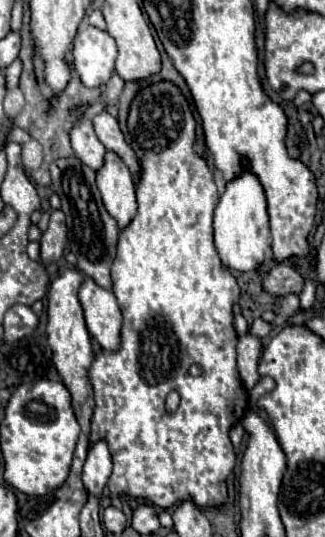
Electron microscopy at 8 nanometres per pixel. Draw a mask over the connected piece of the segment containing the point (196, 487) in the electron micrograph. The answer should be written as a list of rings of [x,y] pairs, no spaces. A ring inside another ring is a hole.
[[[157,83],[151,87],[143,87],[131,103],[127,127],[129,127],[129,135],[131,135],[131,147],[141,161],[141,179],[137,185],[139,209],[137,209],[137,215],[133,217],[133,221],[119,233],[117,257],[115,257],[113,267],[111,267],[113,293],[115,293],[117,303],[119,303],[121,313],[123,313],[121,347],[119,347],[119,351],[103,351],[101,355],[95,355],[91,369],[87,373],[91,387],[93,387],[93,393],[95,393],[95,409],[93,409],[93,417],[91,417],[89,447],[95,441],[107,441],[107,447],[109,447],[109,453],[113,459],[113,473],[111,473],[107,487],[115,495],[129,495],[131,499],[147,501],[147,503],[161,507],[161,509],[171,509],[183,501],[193,501],[197,507],[219,507],[227,501],[227,477],[231,475],[231,471],[235,467],[235,453],[233,453],[233,445],[229,439],[229,431],[249,411],[247,387],[239,381],[239,373],[237,373],[237,333],[233,327],[233,311],[231,311],[235,301],[239,301],[239,285],[237,285],[235,277],[231,275],[231,271],[221,263],[217,249],[215,249],[215,243],[213,243],[213,211],[215,211],[215,205],[219,201],[219,193],[217,193],[213,175],[211,175],[205,159],[195,155],[195,151],[193,151],[197,123],[189,111],[189,103],[185,101],[185,97],[181,95],[181,91],[175,85]],[[193,363],[197,363],[203,369],[201,377],[189,377],[187,375],[187,369]],[[171,389],[175,389],[181,395],[181,403],[179,403],[175,413],[167,413],[167,409],[165,409],[165,399],[167,399]]]

